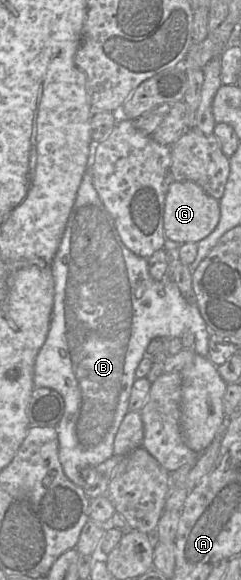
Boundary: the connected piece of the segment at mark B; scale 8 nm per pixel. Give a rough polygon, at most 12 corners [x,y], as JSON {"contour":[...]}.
{"contour":[[83,175],[34,387],[83,489],[156,337],[210,330],[124,245]]}

